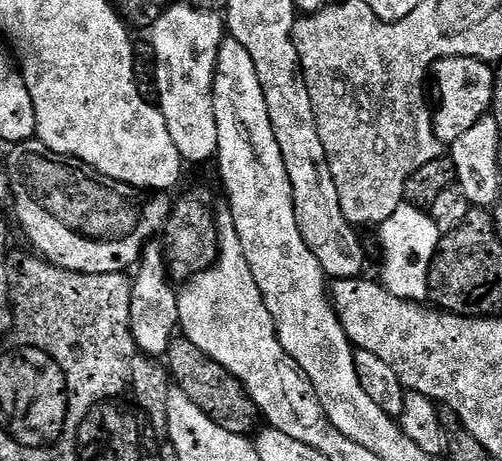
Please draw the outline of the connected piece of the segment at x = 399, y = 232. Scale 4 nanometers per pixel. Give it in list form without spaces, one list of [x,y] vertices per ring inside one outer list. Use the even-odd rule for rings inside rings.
[[[405,202],[398,206],[398,210],[394,210],[394,214],[390,214],[390,218],[386,218],[384,224],[379,225],[378,232],[380,232],[380,244],[384,247],[384,277],[382,277],[382,283],[386,291],[394,294],[394,298],[413,302],[427,301],[430,266],[440,245],[442,235],[438,226],[434,226],[431,215],[425,209],[416,208],[413,204]]]

